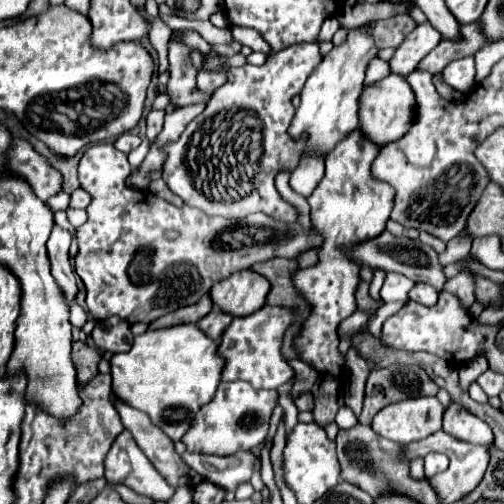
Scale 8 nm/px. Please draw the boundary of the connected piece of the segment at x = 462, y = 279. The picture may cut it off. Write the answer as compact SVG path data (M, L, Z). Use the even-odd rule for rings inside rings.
M459 274L459 276L447 280L445 290L451 292L451 294L455 294L457 298L461 298L463 306L469 308L473 304L473 300L475 300L477 284L475 284L475 278L471 274Z

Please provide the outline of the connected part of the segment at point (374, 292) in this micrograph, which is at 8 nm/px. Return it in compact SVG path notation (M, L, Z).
M377 268L370 283L369 293L374 300L379 302L379 304L382 303L381 298L379 297L379 291L383 284L383 280L385 280L385 270L383 270L383 268Z

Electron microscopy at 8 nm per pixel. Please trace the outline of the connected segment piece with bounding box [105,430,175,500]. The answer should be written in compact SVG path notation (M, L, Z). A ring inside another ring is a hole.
M127 430L117 436L105 458L105 480L109 486L125 484L133 492L153 500L169 500L175 492L143 456L141 448L137 448Z

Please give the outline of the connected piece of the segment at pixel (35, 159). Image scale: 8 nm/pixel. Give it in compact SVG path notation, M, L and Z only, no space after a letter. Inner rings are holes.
M13 140L13 146L5 160L5 168L23 176L33 186L35 196L39 196L41 200L49 200L63 190L61 172L53 168L51 162L43 154L33 150L33 146L25 140Z

